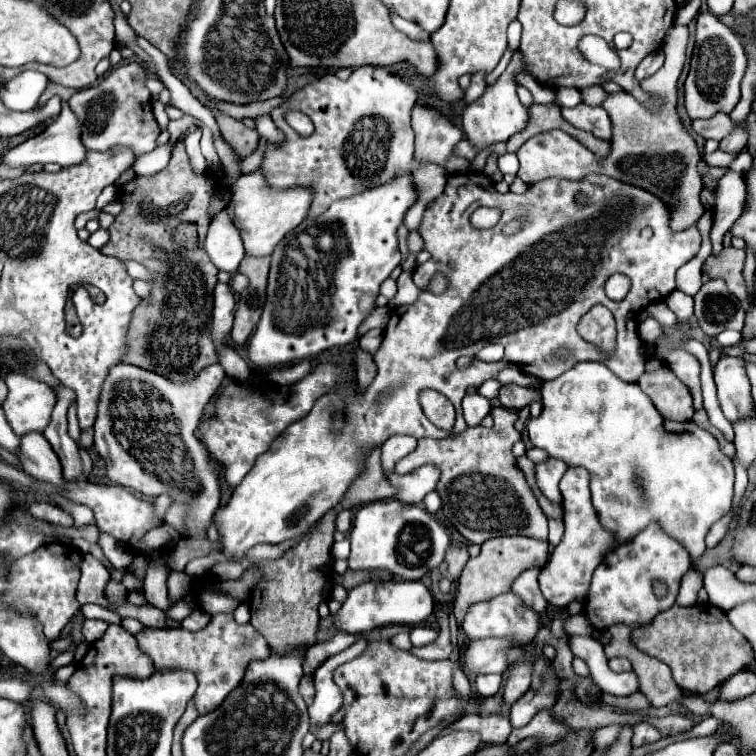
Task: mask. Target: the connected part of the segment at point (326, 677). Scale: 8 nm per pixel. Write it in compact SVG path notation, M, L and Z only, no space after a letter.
M358 639L352 647L340 651L338 655L332 655L330 659L326 659L316 671L314 671L314 685L316 685L316 697L314 703L308 707L308 715L312 725L326 725L330 723L332 715L340 709L342 703L342 695L340 689L334 685L332 681L332 673L336 669L336 665L340 663L348 663L350 659L358 657L362 651L366 649L366 639Z

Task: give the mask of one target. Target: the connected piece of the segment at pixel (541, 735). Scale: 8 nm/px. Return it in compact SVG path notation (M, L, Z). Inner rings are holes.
M548 709L538 711L532 721L520 729L512 729L510 737L508 737L508 745L516 745L518 741L526 739L526 737L538 737L540 743L554 743L560 737L564 737L570 729L564 727L562 723L554 721Z

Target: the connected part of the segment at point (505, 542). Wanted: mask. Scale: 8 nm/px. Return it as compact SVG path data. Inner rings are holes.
M524 535L488 539L486 543L482 543L480 555L478 557L470 557L466 567L460 573L456 595L454 595L456 621L458 623L464 621L470 605L482 603L482 601L490 601L490 599L502 595L502 593L508 593L512 583L514 583L514 579L522 571L526 571L530 567L542 567L546 561L548 561L548 543L546 541L524 537Z

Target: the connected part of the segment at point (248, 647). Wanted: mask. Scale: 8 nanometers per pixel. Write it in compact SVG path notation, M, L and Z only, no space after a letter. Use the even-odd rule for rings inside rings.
M218 613L210 619L210 623L198 631L178 631L178 629L150 629L144 627L136 633L138 647L154 661L156 669L188 669L198 679L198 691L194 695L196 709L200 715L216 709L226 695L238 687L246 665L254 659L262 659L270 653L270 647L260 637L260 633L252 625L240 625L234 621L230 613Z

